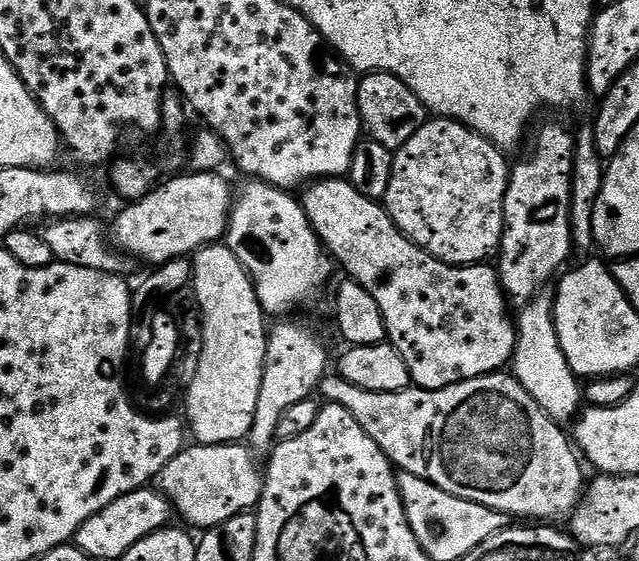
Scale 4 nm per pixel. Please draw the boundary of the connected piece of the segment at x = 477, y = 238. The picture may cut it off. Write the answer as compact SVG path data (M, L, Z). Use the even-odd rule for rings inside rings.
M447 117L430 119L425 125L418 127L418 131L414 131L414 135L410 135L410 139L406 139L406 143L401 149L395 150L394 167L390 175L390 187L386 191L382 204L387 209L392 222L419 249L425 249L434 259L444 261L448 265L479 265L487 262L489 259L497 256L500 241L504 238L504 200L506 199L506 191L508 190L508 182L510 180L510 161L507 161L504 157L507 156L486 140L481 133L475 133L474 130L468 129L462 123L449 121Z

